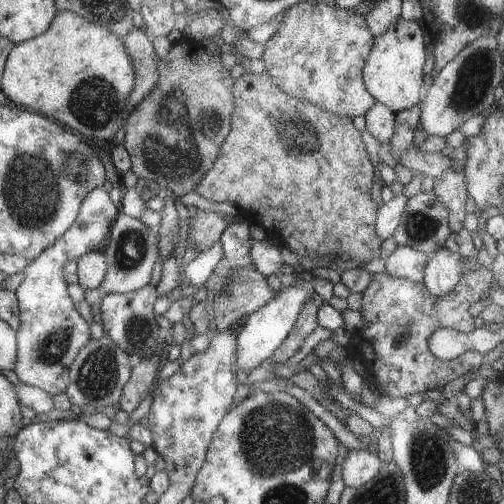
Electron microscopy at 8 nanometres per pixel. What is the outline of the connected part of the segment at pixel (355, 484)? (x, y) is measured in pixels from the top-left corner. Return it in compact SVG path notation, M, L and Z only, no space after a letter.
M349 451L343 462L344 484L356 490L373 480L382 467L383 463L376 453Z

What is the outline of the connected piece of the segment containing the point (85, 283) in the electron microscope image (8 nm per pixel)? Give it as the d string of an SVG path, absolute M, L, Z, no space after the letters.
M103 248L88 252L77 261L79 284L84 290L99 290L109 272L109 262Z

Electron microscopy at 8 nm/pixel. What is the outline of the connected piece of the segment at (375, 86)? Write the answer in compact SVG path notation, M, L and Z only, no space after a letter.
M399 18L383 36L376 37L375 46L365 62L363 78L368 91L377 101L386 104L393 112L401 112L415 104L421 104L424 97L423 66L429 48L422 21Z

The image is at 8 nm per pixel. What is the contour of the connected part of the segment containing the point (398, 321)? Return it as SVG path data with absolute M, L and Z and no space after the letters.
M484 266L474 271L467 270L461 277L459 284L449 294L445 294L445 296L433 296L423 281L420 283L409 279L402 279L385 272L373 273L373 282L363 292L364 304L360 310L363 318L365 318L365 322L367 322L367 326L365 326L365 330L362 330L365 334L361 336L361 342L355 340L355 348L366 346L361 350L363 356L367 355L372 359L371 361L365 360L365 363L371 366L369 367L371 368L370 374L376 379L375 394L383 394L391 398L405 396L409 398L409 396L415 396L415 394L423 394L427 390L445 388L451 380L455 380L455 378L459 378L459 376L463 376L463 374L467 374L471 370L481 368L485 362L483 359L484 354L481 354L481 352L469 350L459 355L456 359L441 360L433 354L429 340L434 332L443 327L450 327L452 330L463 333L473 332L476 329L475 317L471 316L469 308L477 300L484 299L487 301L489 290L495 285L494 272L492 269Z

